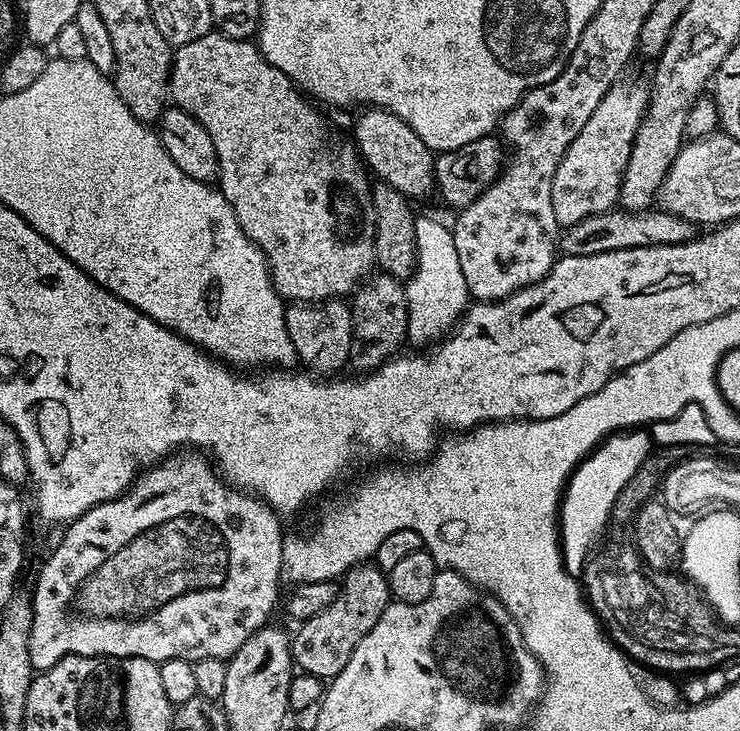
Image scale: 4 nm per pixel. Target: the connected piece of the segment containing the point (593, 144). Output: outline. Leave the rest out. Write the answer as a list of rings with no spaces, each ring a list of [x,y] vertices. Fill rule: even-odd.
[[[617,82],[612,85],[612,89],[604,96],[602,102],[598,102],[598,110],[594,110],[594,114],[590,114],[590,122],[586,122],[586,126],[582,126],[582,130],[578,134],[578,138],[574,138],[574,142],[570,142],[570,146],[566,150],[566,154],[561,156],[560,164],[556,167],[554,174],[554,182],[552,183],[552,201],[554,202],[554,218],[559,222],[561,229],[574,226],[578,222],[582,222],[582,218],[590,218],[590,214],[602,214],[603,212],[611,212],[617,207],[620,198],[620,183],[624,177],[624,172],[628,168],[630,162],[630,150],[634,146],[634,138],[638,134],[638,126],[642,122],[644,112],[648,109],[649,89],[644,88],[640,84],[624,84],[625,82]]]

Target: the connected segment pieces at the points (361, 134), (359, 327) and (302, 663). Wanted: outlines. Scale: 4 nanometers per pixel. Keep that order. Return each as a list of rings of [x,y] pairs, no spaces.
[[[368,106],[361,112],[364,113],[356,120],[354,144],[371,175],[409,198],[424,196],[428,191],[431,193],[436,183],[436,162],[426,142],[422,142],[402,118],[384,108]]]
[[[369,275],[356,289],[350,300],[352,345],[348,358],[351,367],[356,367],[355,371],[360,374],[383,366],[403,349],[400,347],[408,340],[408,307],[404,284],[394,276],[376,275]]]
[[[361,562],[345,572],[338,584],[334,602],[322,610],[322,614],[314,614],[314,618],[303,621],[300,628],[292,636],[292,659],[301,673],[321,678],[336,676],[350,662],[350,654],[374,630],[378,618],[388,609],[393,599],[388,589],[388,578],[372,562]]]

